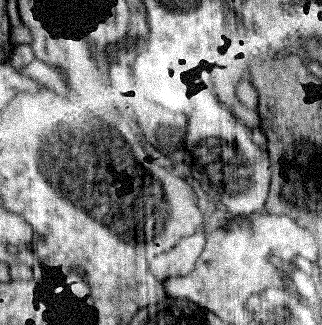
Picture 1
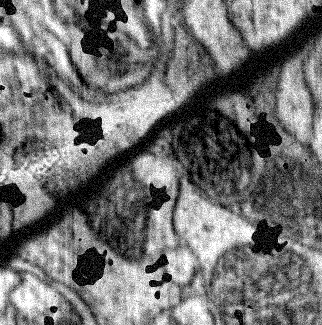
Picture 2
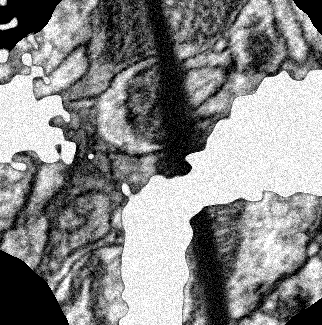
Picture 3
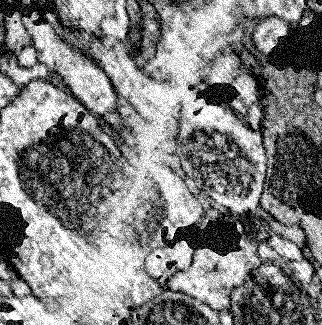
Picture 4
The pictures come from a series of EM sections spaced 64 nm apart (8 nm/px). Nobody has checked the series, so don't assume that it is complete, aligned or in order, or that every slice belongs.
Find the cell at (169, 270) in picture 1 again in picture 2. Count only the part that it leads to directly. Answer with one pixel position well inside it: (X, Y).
(179, 267)

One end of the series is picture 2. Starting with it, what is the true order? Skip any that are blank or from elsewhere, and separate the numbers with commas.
2, 3, 4, 1

